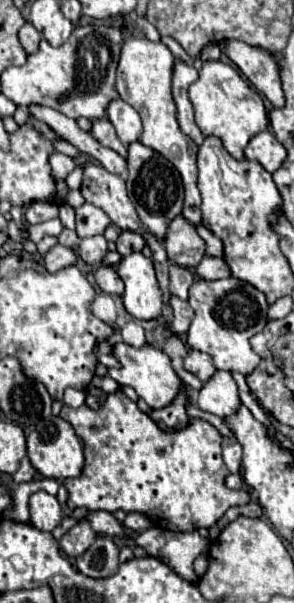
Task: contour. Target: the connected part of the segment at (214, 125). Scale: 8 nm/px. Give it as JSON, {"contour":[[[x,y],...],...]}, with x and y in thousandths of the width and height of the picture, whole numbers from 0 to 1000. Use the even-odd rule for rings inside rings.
{"contour":[[[697,103],[690,116],[677,119],[677,133],[643,146],[643,166],[663,182],[663,202],[690,226],[738,226],[752,229],[759,242],[799,265],[827,265],[827,249],[854,226],[915,212],[915,196],[901,172],[867,146],[827,133],[827,126],[759,106],[759,103]]]}

